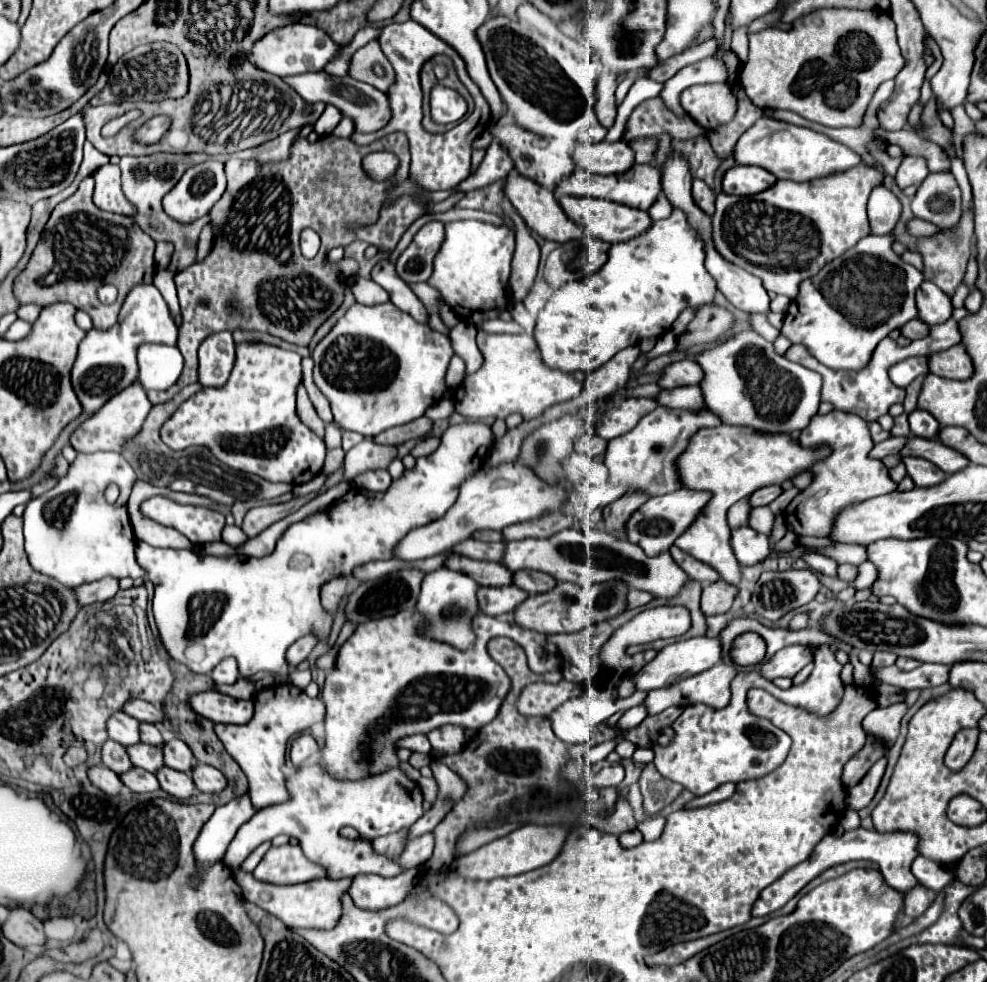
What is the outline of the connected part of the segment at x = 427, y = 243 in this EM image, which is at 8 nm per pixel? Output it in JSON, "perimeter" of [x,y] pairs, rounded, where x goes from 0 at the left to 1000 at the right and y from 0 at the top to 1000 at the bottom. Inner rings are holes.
{"perimeter":[[[433,226],[402,265],[402,279],[410,287],[431,287],[439,277],[439,263],[451,244],[449,226]]]}

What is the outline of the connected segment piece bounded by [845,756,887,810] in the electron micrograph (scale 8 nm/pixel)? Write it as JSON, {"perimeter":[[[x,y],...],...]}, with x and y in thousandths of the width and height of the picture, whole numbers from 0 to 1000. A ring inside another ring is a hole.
{"perimeter":[[[891,772],[882,784],[876,788],[876,792],[858,804],[858,813],[856,813],[856,819],[860,825],[872,825],[874,821],[878,821],[880,817],[884,815],[891,798],[893,798],[893,792],[895,792],[895,786],[897,786],[897,780],[899,780],[899,772]]]}

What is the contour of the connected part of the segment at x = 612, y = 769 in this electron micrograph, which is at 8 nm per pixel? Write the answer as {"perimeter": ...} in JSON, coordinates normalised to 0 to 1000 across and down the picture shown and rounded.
{"perimeter":[[[629,778],[611,782],[596,798],[597,802],[624,802],[633,791],[633,784]]]}

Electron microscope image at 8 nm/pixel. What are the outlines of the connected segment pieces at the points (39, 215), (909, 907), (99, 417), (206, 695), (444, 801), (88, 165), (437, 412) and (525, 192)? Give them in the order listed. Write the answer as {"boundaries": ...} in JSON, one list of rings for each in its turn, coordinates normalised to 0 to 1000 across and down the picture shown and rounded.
{"boundaries":[[[[76,183],[70,191],[66,191],[66,193],[60,196],[58,200],[52,200],[52,202],[40,204],[40,206],[35,206],[35,208],[31,210],[31,226],[29,226],[29,232],[27,232],[27,253],[25,253],[23,261],[21,261],[21,265],[29,267],[29,261],[31,261],[33,253],[35,253],[37,246],[40,246],[40,238],[42,238],[46,226],[50,224],[52,214],[54,214],[62,204],[66,204],[68,200],[72,200],[72,198],[78,193],[78,187],[80,187],[80,185]]],[[[929,900],[923,906],[915,908],[915,914],[917,914],[917,927],[915,929],[919,933],[923,933],[923,935],[929,935],[947,916],[947,908],[941,906],[941,904],[937,904],[937,902],[933,902],[933,900]]],[[[135,389],[133,393],[129,393],[127,397],[119,399],[112,407],[108,407],[108,411],[104,411],[92,426],[88,426],[86,430],[82,430],[78,434],[78,438],[72,442],[70,450],[78,460],[90,462],[90,460],[98,460],[98,458],[117,458],[123,460],[125,450],[135,446],[145,432],[147,422],[151,422],[153,418],[153,409],[147,401],[147,397],[143,395],[141,389]]],[[[200,705],[191,709],[191,721],[218,737],[250,737],[256,729],[256,713],[238,713],[222,705]]],[[[439,772],[437,782],[439,782],[439,788],[445,800],[445,809],[443,809],[443,815],[437,819],[437,823],[414,843],[414,855],[425,849],[437,847],[451,833],[451,829],[459,823],[459,817],[465,817],[473,807],[471,796],[459,784],[449,780],[445,772]]],[[[86,145],[86,153],[84,153],[84,165],[82,165],[82,171],[78,175],[78,179],[82,179],[82,183],[86,179],[92,179],[98,171],[102,171],[104,167],[110,165],[110,159],[102,157],[92,145]]],[[[445,407],[439,413],[433,415],[431,424],[437,428],[445,428],[445,426],[453,426],[459,420],[459,407]]],[[[518,175],[510,183],[510,196],[514,204],[520,208],[520,212],[526,216],[526,220],[532,224],[532,228],[548,242],[560,244],[560,246],[576,246],[576,244],[589,244],[589,240],[593,240],[593,234],[572,220],[560,196],[554,191],[548,191],[548,187],[540,187],[540,183],[534,183],[532,179]]]]}

